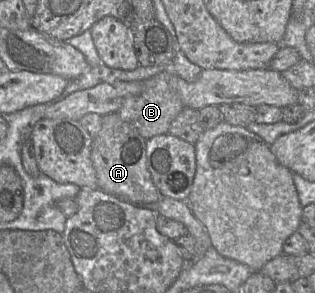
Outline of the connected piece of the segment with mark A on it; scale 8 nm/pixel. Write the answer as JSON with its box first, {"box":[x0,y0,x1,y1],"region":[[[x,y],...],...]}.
{"box":[91,113,161,205],"region":[[[117,113],[102,117],[101,129],[92,140],[91,161],[98,189],[135,205],[157,204],[161,199],[146,165],[146,139]]]}

